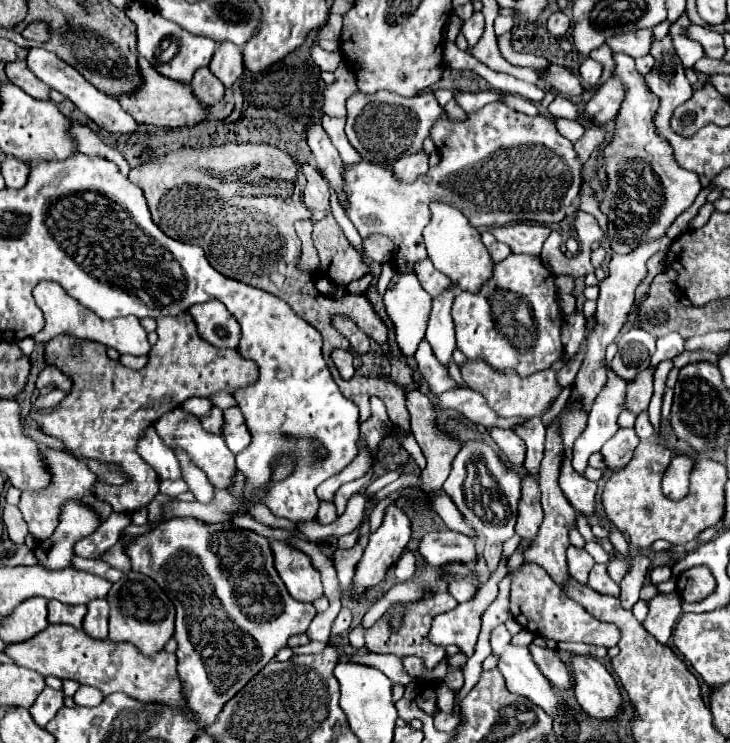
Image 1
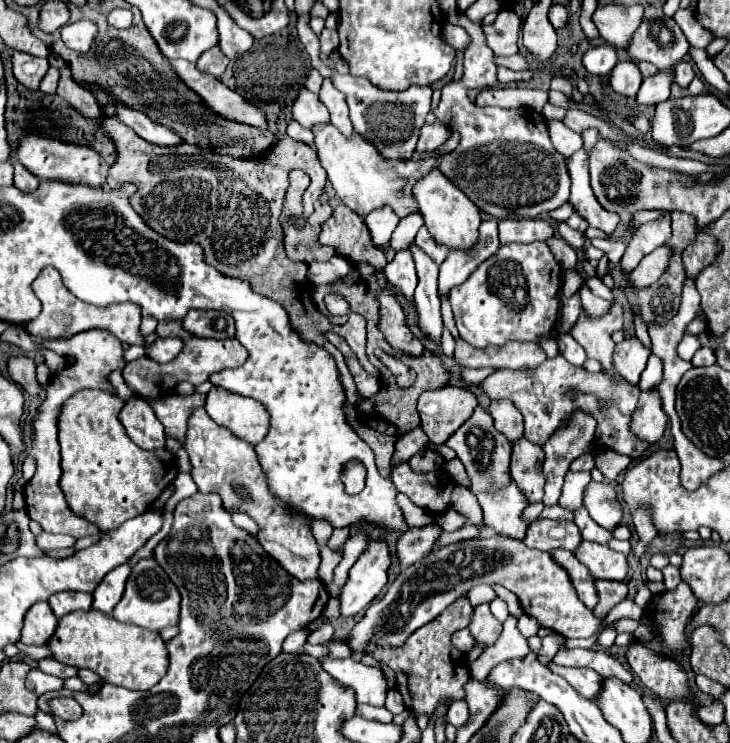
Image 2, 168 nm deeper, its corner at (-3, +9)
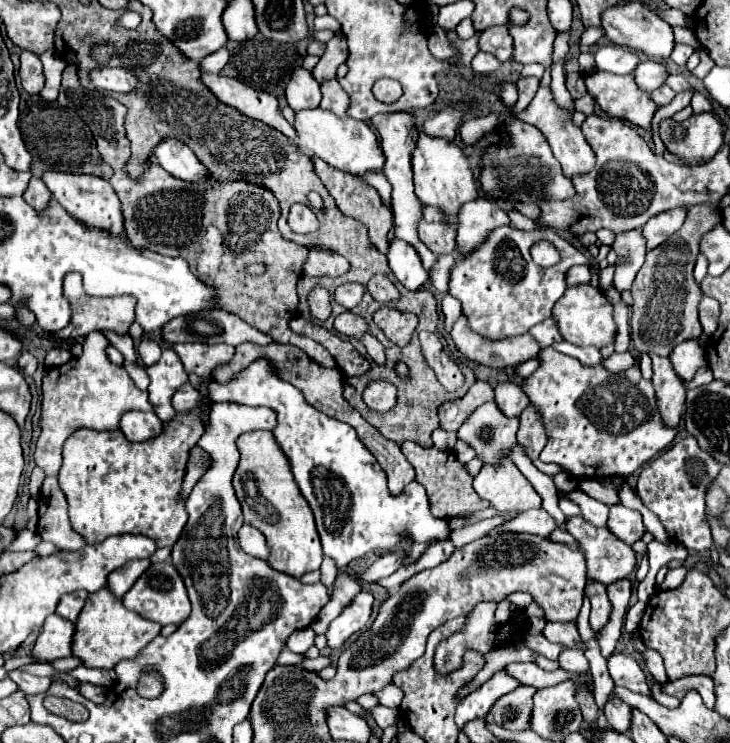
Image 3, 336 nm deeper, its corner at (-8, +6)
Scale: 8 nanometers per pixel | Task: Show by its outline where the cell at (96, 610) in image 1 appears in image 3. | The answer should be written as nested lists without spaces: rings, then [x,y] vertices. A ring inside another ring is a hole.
[[[135,560],[135,562],[127,562],[119,570],[115,570],[107,578],[107,586],[115,594],[115,598],[121,600],[131,590],[131,586],[135,584],[135,580],[149,568],[149,564],[151,564],[149,560]]]

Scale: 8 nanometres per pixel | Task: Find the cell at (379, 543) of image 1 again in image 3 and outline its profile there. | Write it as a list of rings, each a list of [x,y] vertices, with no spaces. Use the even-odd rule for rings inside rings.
[[[361,590],[349,606],[343,608],[343,612],[329,624],[327,630],[327,644],[331,648],[341,648],[345,640],[365,628],[373,606],[373,594],[369,590]]]

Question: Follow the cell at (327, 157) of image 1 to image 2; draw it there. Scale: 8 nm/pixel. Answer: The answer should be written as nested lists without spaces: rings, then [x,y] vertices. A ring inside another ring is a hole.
[[[302,87],[292,103],[292,117],[302,127],[312,127],[314,123],[326,123],[330,119],[324,103],[318,99],[318,95],[310,93],[306,87]]]

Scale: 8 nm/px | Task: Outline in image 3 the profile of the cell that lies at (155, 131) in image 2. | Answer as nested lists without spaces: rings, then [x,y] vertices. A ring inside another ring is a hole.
[[[165,138],[155,146],[155,160],[173,176],[189,182],[197,182],[207,176],[207,168],[197,160],[189,146],[177,142],[175,138]]]

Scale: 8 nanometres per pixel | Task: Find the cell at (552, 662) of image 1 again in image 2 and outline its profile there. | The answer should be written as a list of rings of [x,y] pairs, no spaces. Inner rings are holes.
[[[550,663],[550,669],[558,675],[562,675],[582,697],[594,701],[602,691],[602,677],[592,669],[572,669],[572,667],[560,667]]]

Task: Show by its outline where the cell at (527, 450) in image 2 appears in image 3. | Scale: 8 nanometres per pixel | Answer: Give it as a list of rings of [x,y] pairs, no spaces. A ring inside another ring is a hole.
[[[527,406],[519,418],[519,430],[517,430],[517,444],[523,446],[525,454],[531,460],[537,460],[543,446],[547,442],[543,424],[539,422],[539,416],[535,414],[533,406]]]

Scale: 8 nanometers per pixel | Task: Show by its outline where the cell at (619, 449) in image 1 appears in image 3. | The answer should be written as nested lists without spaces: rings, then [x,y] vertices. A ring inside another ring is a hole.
[[[651,354],[653,360],[653,386],[655,396],[659,402],[659,414],[663,418],[665,426],[677,428],[685,404],[685,386],[675,374],[669,358],[661,358],[657,354]]]

